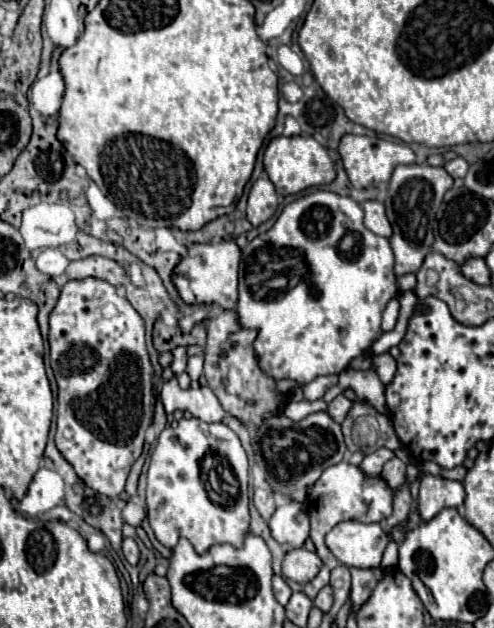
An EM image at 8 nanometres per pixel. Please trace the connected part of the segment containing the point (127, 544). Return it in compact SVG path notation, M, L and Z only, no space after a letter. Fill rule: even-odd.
M124 539L122 541L122 553L124 553L124 557L126 557L126 561L130 563L130 565L136 565L138 563L138 557L140 557L140 551L138 551L138 545L136 545L136 541L134 539Z

